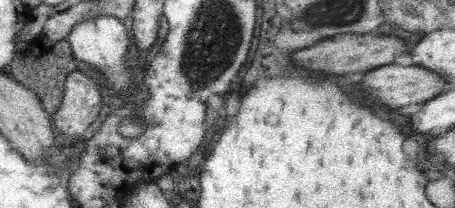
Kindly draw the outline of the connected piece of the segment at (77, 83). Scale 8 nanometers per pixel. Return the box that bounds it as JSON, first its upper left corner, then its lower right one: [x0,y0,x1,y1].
[51,70,100,138]

